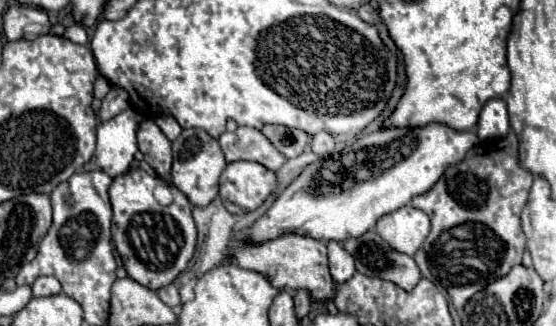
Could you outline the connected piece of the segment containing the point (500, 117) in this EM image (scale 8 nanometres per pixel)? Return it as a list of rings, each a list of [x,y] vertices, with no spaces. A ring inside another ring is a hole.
[[[491,99],[483,105],[479,113],[477,123],[477,137],[481,141],[491,141],[505,137],[509,131],[509,117],[507,117],[507,105],[503,99]]]

